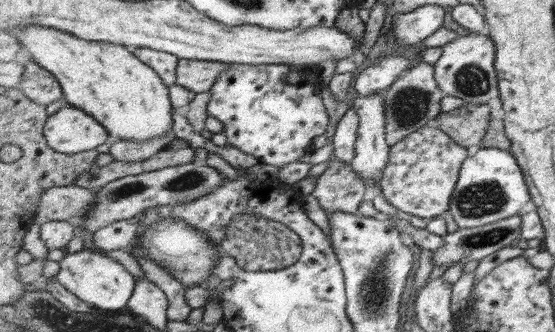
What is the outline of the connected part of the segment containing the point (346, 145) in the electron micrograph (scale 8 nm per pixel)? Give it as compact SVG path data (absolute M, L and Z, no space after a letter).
M353 108L348 109L341 117L333 137L333 159L338 159L340 163L352 163L356 155L355 145L358 137L359 123L358 112Z

